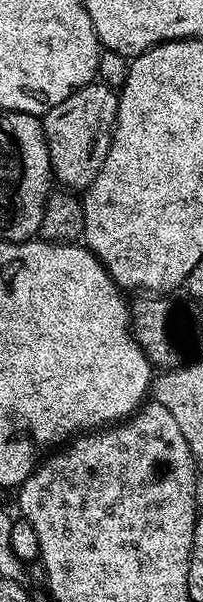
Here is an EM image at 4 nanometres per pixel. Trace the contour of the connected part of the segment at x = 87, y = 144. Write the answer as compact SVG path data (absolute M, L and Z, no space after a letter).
M96 80L73 92L69 100L61 100L57 108L42 115L43 134L47 137L51 157L51 172L60 187L82 192L89 184L93 184L93 180L97 180L97 172L101 172L101 164L105 164L105 156L109 156L118 107L116 87Z

